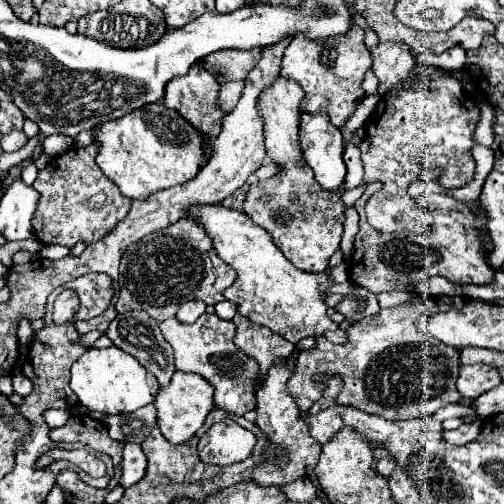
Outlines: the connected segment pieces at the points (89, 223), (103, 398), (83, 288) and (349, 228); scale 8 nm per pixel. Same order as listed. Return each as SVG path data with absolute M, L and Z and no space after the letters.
M90 144L84 148L68 148L58 158L52 158L46 168L38 170L38 178L34 180L32 188L40 194L40 200L38 200L38 208L34 212L32 226L34 226L34 236L42 244L62 244L66 248L72 248L76 242L84 242L86 246L90 246L90 244L102 240L128 214L132 200L122 196L118 186L114 186L104 176L104 172L96 164L96 154L98 154L96 144Z
M116 346L110 348L88 348L70 368L70 388L78 396L82 404L86 404L92 412L104 412L104 414L124 414L134 412L146 404L150 404L160 388L158 380L154 380L154 374L146 372L142 364L122 352Z
M86 274L82 278L76 278L68 284L64 284L64 288L70 288L78 294L80 298L80 308L74 314L74 320L88 320L94 318L98 314L102 314L110 300L112 300L112 278L106 274Z
M346 206L346 210L344 210L344 234L342 234L342 242L340 242L340 248L342 248L346 260L350 260L352 240L354 240L356 232L358 232L358 212L352 206Z

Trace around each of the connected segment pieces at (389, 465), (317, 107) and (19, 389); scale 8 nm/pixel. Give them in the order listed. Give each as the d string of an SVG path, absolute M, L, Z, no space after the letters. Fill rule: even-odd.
M380 458L378 462L376 462L376 472L380 474L380 476L384 476L384 478L390 478L390 474L394 472L394 468L396 468L396 462L392 460L392 458Z
M354 26L348 36L338 38L308 40L304 36L294 36L284 50L280 74L296 80L302 86L302 112L326 112L334 126L342 126L364 98L362 80L370 64L370 52L364 46L364 30L360 26Z
M20 372L12 376L12 384L14 384L14 392L20 396L28 396L32 392L32 382Z

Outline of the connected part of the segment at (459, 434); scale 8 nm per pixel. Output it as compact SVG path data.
M478 420L478 424L462 424L460 428L450 430L450 432L444 430L444 440L450 444L468 444L470 440L478 436L480 426L482 426L482 420Z

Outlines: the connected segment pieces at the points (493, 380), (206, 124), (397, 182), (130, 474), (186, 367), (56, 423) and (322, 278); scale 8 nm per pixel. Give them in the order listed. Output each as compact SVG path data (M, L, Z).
M474 364L474 366L460 366L456 388L462 398L474 400L480 394L492 390L502 380L498 376L498 370L490 368L488 364Z
M194 64L186 76L174 78L168 86L166 86L166 96L164 96L164 104L168 108L178 110L178 114L182 118L186 118L190 124L194 124L194 128L198 128L198 132L202 132L202 136L206 136L206 144L210 144L220 130L222 124L222 108L218 106L218 82L214 76L210 76L210 72L204 72L200 68L200 64Z
M422 66L420 72L430 74L434 80L430 84L420 82L414 88L382 98L374 116L370 116L364 124L366 138L360 144L364 180L380 180L384 184L382 190L366 202L366 216L370 226L380 232L408 230L413 234L423 234L430 231L432 221L424 220L424 212L406 194L408 184L418 180L422 166L442 168L444 174L438 184L444 188L460 188L474 176L476 162L470 154L470 148L474 146L472 132L480 118L476 104L472 98L464 96L460 82L444 76L442 70Z
M126 444L124 446L124 456L122 456L122 476L120 476L120 486L130 488L136 484L142 476L146 474L146 456L140 448L140 444Z
M202 314L194 324L182 324L176 318L164 320L160 324L160 330L164 338L170 342L174 348L174 358L176 358L176 368L182 372L196 372L204 376L212 386L214 386L214 404L242 416L248 410L256 408L256 374L258 374L258 364L250 360L246 354L238 352L234 348L234 334L236 326L234 322L222 320L216 314Z
M50 409L44 413L43 417L49 427L58 428L66 424L70 412L62 409Z
M196 204L188 208L186 216L200 222L200 226L212 238L218 256L230 268L234 268L236 280L226 290L224 298L238 306L238 314L260 326L268 326L272 332L278 332L292 344L298 344L298 340L306 336L316 338L328 330L338 330L338 324L326 316L326 288L332 284L326 272L300 272L274 246L270 234L254 224L244 212L226 208L222 204Z

